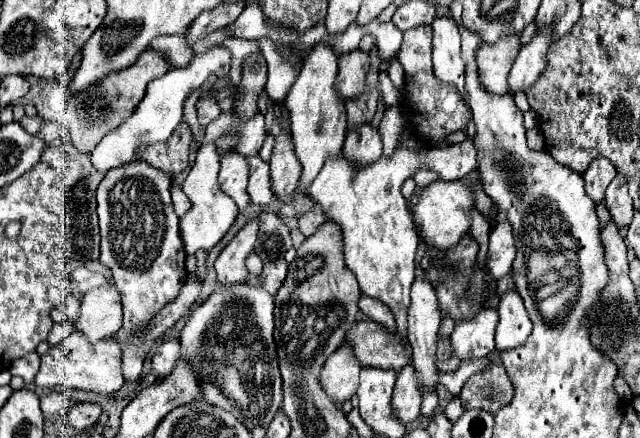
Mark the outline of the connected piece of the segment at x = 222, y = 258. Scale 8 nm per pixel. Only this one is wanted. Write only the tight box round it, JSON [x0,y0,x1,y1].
[214,219,258,285]

